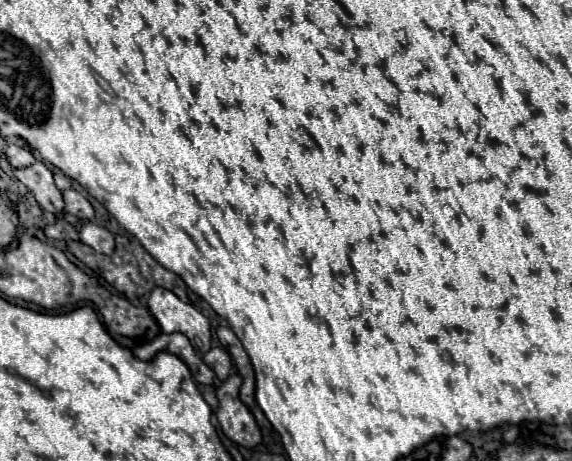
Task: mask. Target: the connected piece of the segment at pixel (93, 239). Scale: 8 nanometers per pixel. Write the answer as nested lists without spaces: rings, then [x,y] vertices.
[[[85,222],[79,230],[79,240],[87,246],[91,246],[93,250],[101,252],[101,254],[111,254],[115,250],[115,240],[113,234],[93,222]]]

